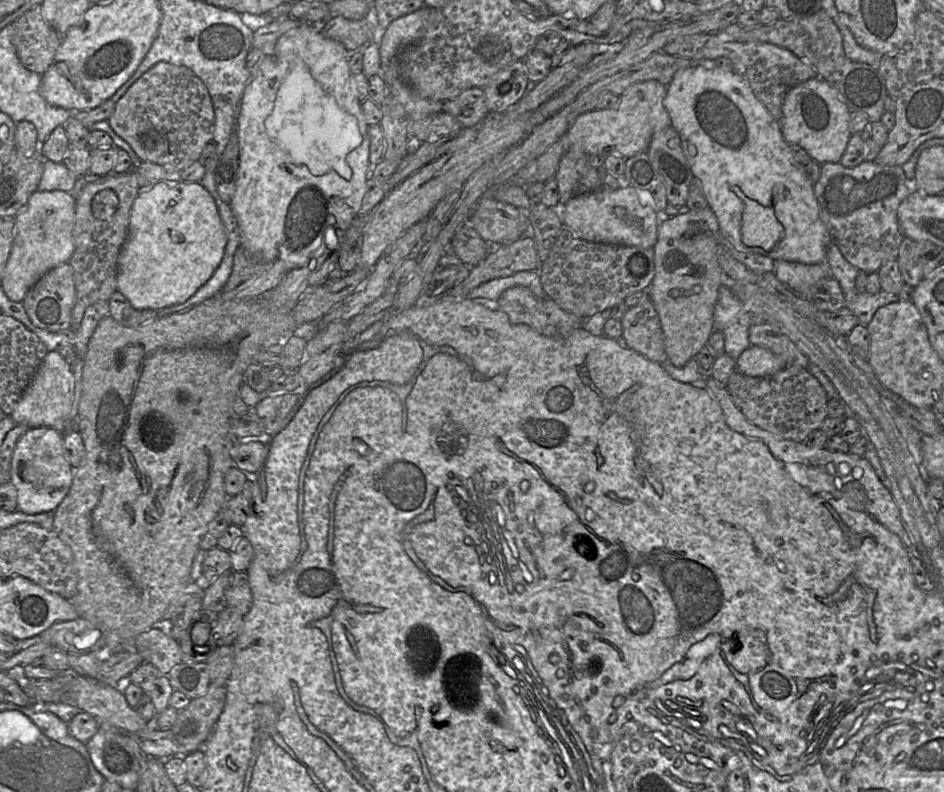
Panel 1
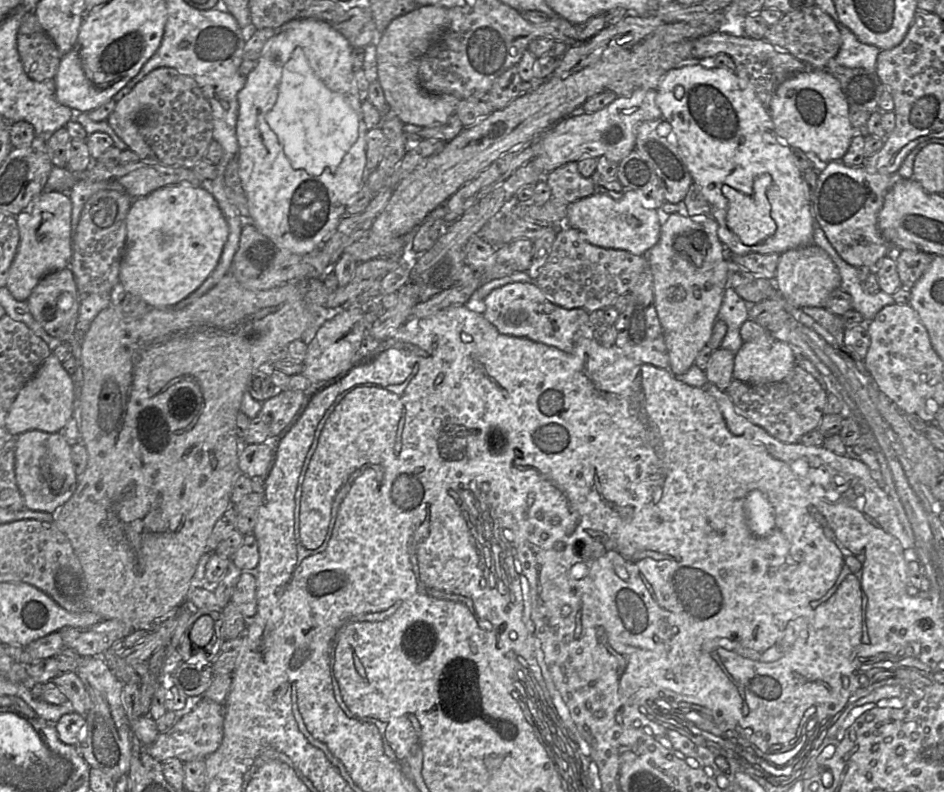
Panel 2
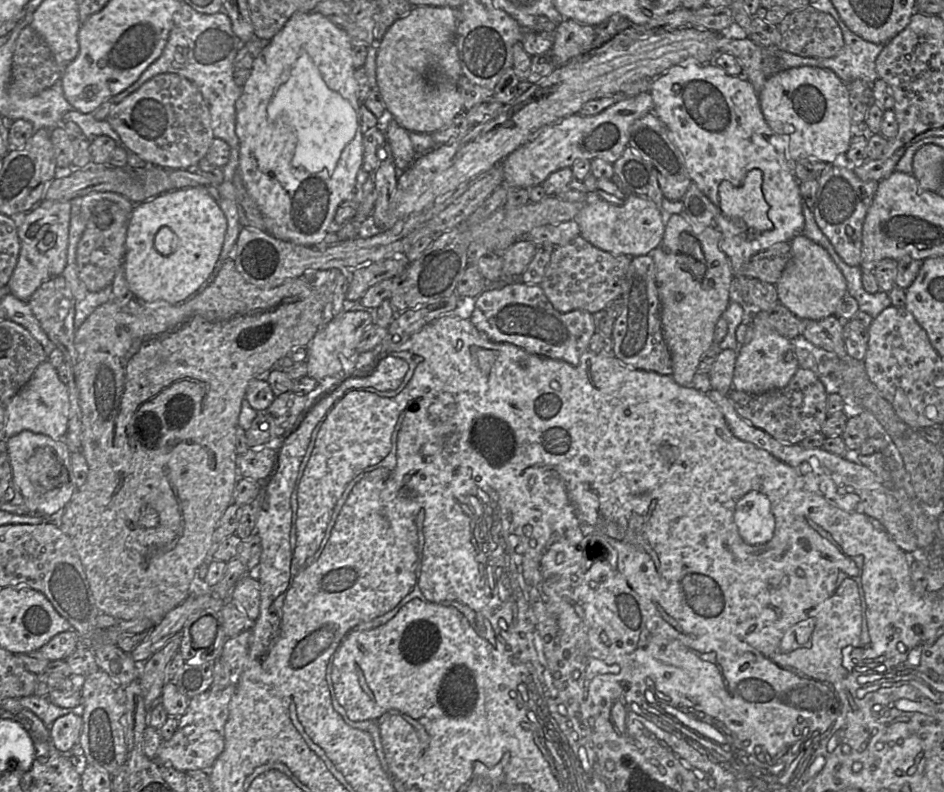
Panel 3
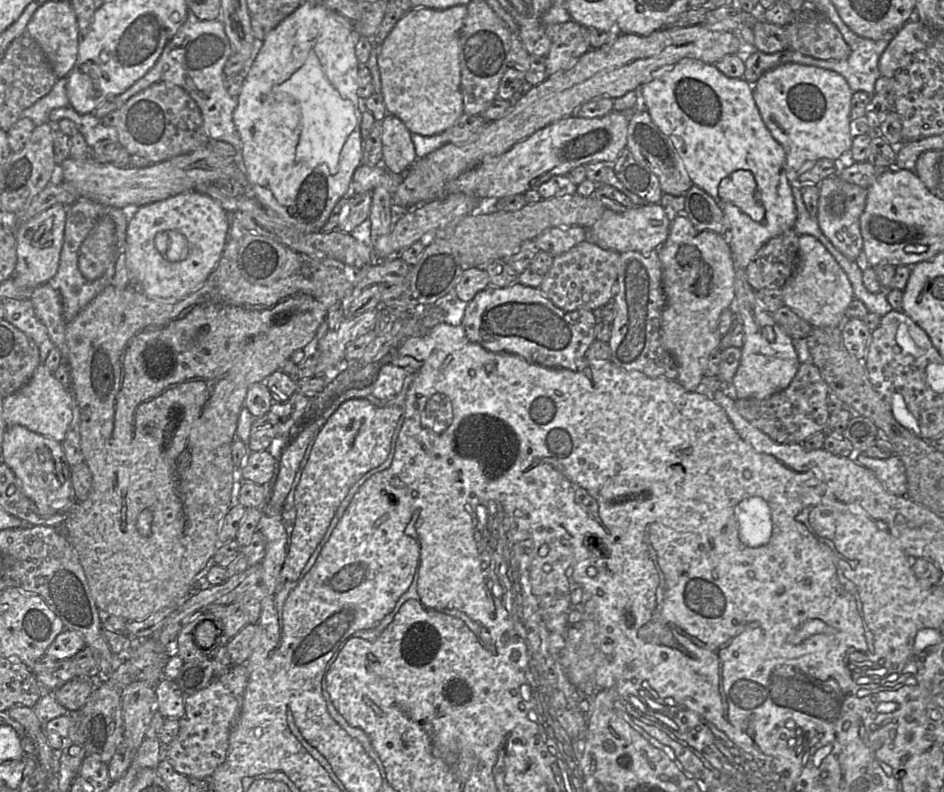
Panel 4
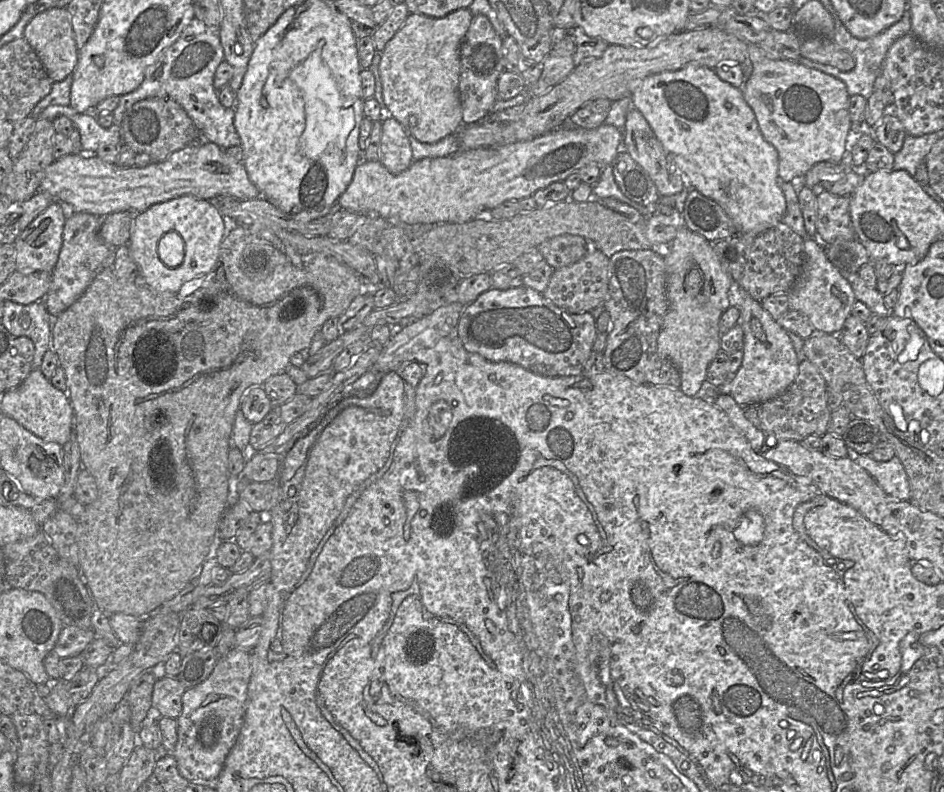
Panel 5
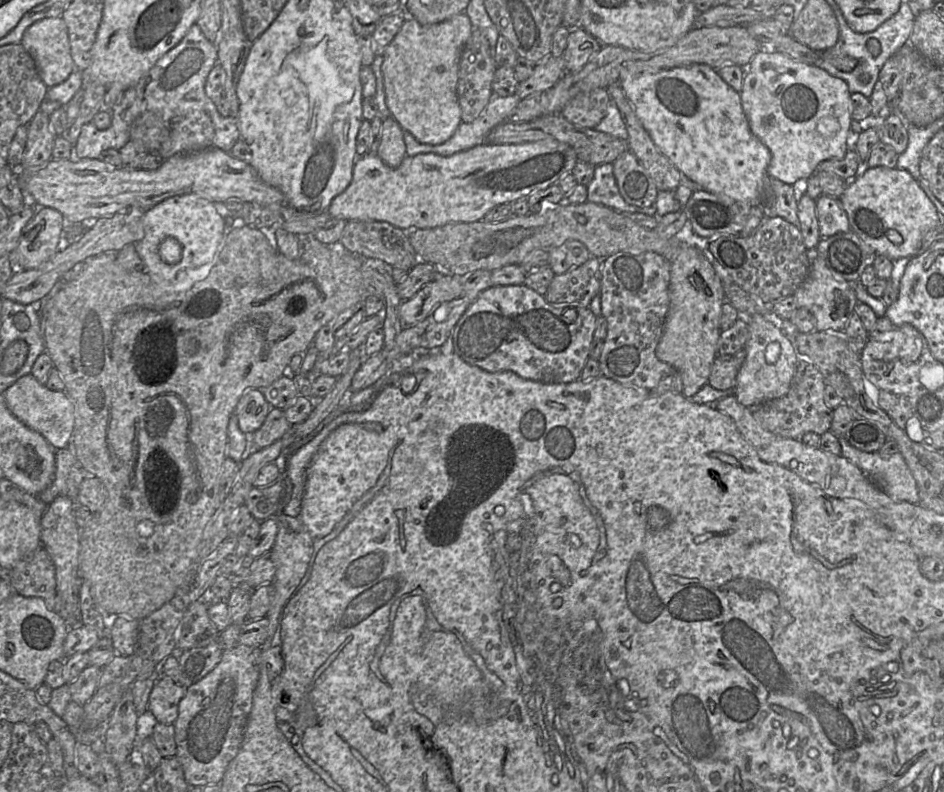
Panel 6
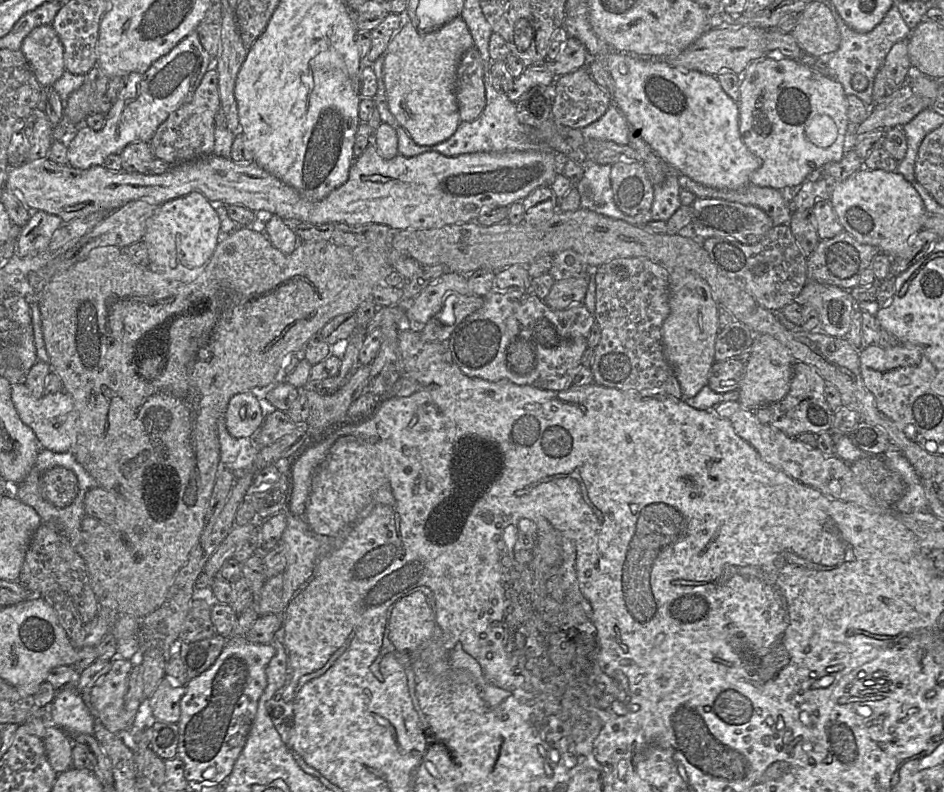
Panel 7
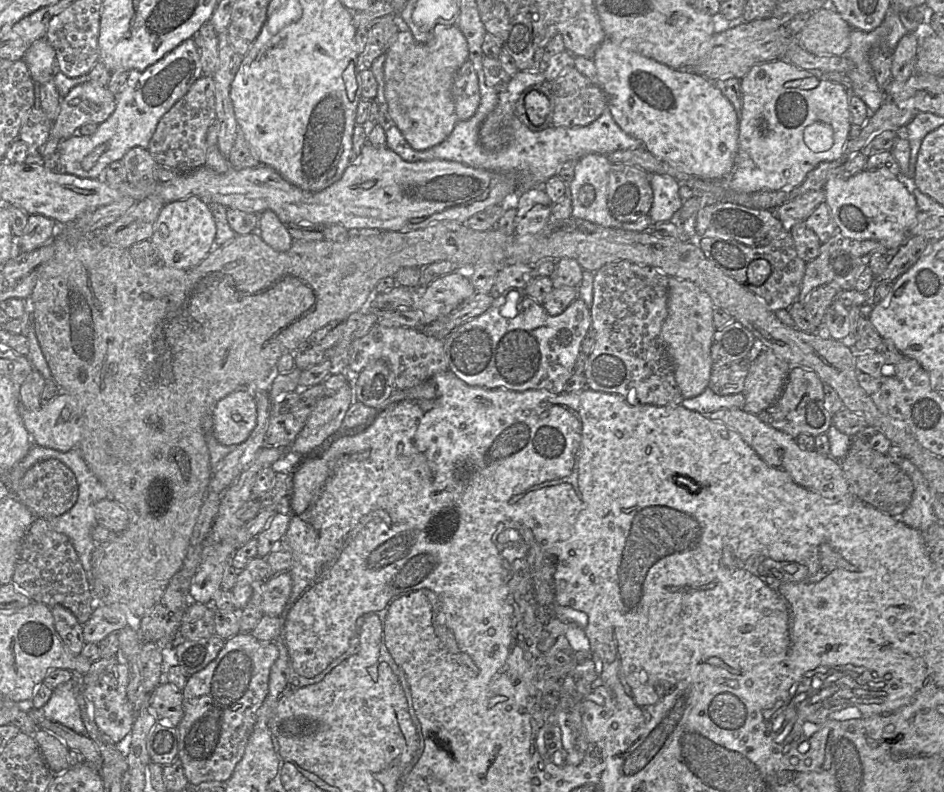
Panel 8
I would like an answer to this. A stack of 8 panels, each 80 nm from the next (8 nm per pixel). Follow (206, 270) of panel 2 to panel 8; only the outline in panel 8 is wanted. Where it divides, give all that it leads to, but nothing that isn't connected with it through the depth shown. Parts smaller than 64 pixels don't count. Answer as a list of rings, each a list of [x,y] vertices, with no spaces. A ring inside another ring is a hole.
[[[197,196],[168,202],[159,213],[149,240],[160,255],[160,263],[177,269],[200,264],[215,246],[216,223],[209,204]]]

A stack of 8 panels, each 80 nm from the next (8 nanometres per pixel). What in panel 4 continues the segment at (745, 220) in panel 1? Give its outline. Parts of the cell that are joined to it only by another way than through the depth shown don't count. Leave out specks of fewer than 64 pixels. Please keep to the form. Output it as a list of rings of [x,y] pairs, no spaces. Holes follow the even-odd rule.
[[[738,170],[723,178],[718,186],[721,200],[736,206],[755,222],[765,218],[765,208],[755,197],[756,182],[754,175],[747,170]]]

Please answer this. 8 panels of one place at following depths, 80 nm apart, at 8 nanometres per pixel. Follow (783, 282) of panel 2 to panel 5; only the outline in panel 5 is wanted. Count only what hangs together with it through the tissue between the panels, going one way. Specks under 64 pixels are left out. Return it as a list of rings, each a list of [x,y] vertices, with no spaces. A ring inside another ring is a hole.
[[[817,238],[804,239],[805,261],[802,272],[788,292],[789,309],[803,312],[815,330],[839,334],[856,301],[852,286],[842,273],[828,260],[824,245]]]

